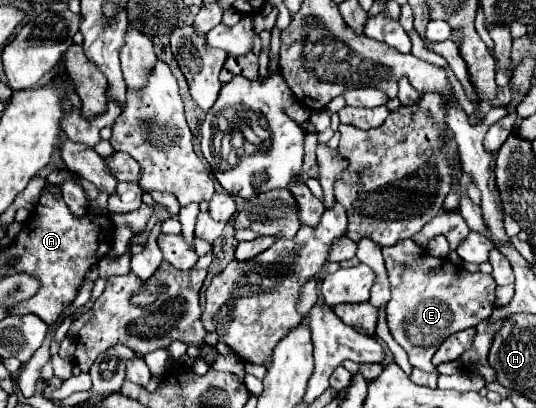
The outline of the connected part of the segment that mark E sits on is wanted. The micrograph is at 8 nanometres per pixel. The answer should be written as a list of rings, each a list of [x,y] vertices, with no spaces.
[[[401,240],[383,248],[383,258],[391,284],[391,300],[387,306],[391,336],[409,354],[411,366],[437,372],[431,358],[441,342],[447,336],[477,326],[477,322],[491,316],[497,284],[491,274],[467,272],[463,266],[455,266],[447,258],[431,256],[413,240]]]

